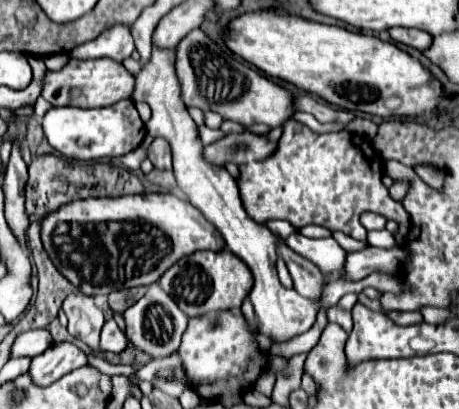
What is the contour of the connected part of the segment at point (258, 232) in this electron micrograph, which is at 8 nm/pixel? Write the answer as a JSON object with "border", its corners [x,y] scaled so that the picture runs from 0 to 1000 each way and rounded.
{"border":[[[331,120],[331,144],[327,154],[296,183],[296,208],[292,208],[292,227],[288,242],[314,247],[327,257],[331,267],[331,286],[318,301],[318,320],[322,330],[340,330],[340,335],[357,335],[370,359],[375,359],[375,394],[379,394],[379,428],[383,428],[383,447],[388,457],[405,472],[410,491],[431,506],[444,531],[475,555],[475,565],[484,570],[497,609],[519,623],[549,663],[553,672],[553,702],[545,711],[545,736],[553,746],[558,775],[562,775],[562,795],[566,795],[566,814],[588,824],[597,839],[623,839],[627,829],[667,814],[684,785],[693,760],[706,751],[728,751],[745,721],[754,716],[784,716],[793,692],[767,692],[767,687],[728,687],[715,692],[702,711],[697,731],[662,731],[658,721],[649,721],[641,707],[623,707],[601,672],[601,604],[606,604],[606,579],[580,555],[558,545],[527,501],[523,487],[523,467],[514,443],[501,433],[501,423],[484,408],[462,408],[440,389],[440,345],[431,335],[431,311],[418,296],[418,286],[405,271],[405,257],[392,242],[392,203],[379,174],[379,149],[383,149],[383,130],[379,125],[349,125],[349,120]]]}

